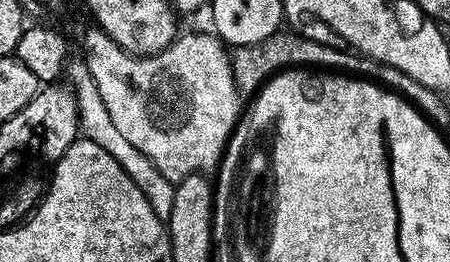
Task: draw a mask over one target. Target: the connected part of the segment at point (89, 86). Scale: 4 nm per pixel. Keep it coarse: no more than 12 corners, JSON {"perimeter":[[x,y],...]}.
{"perimeter":[[82,59],[69,60],[81,134],[114,155],[167,223],[175,184],[115,129]]}

